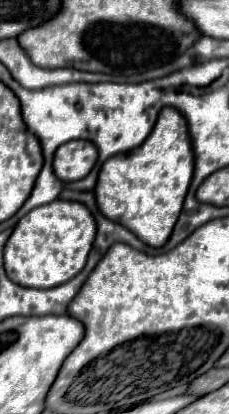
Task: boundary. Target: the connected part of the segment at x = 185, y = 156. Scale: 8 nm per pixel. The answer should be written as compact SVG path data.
M163 108L149 138L131 152L111 156L99 172L95 198L99 210L137 234L149 246L163 246L181 214L185 194L193 178L193 146L187 120L175 108Z

